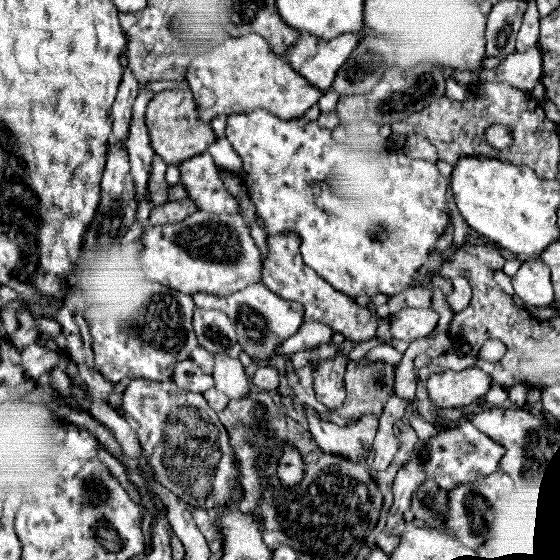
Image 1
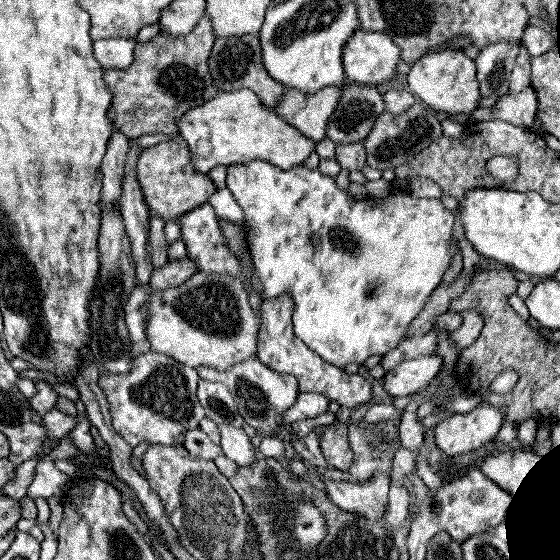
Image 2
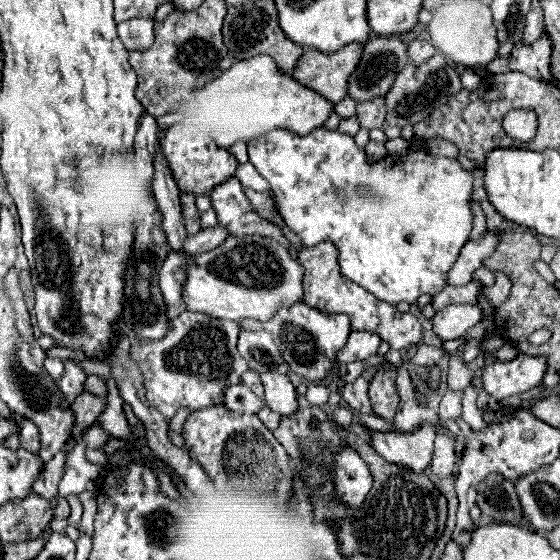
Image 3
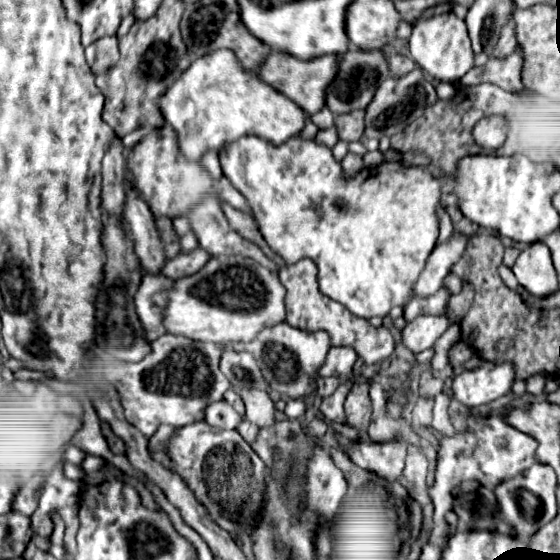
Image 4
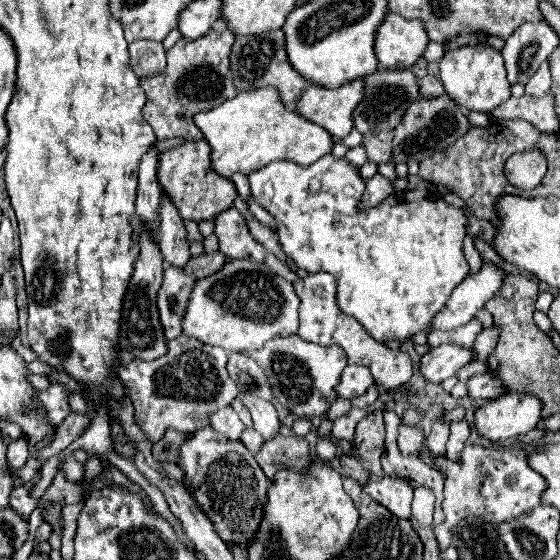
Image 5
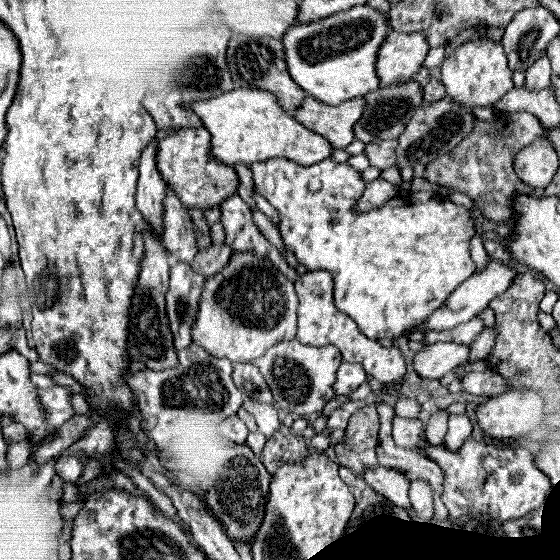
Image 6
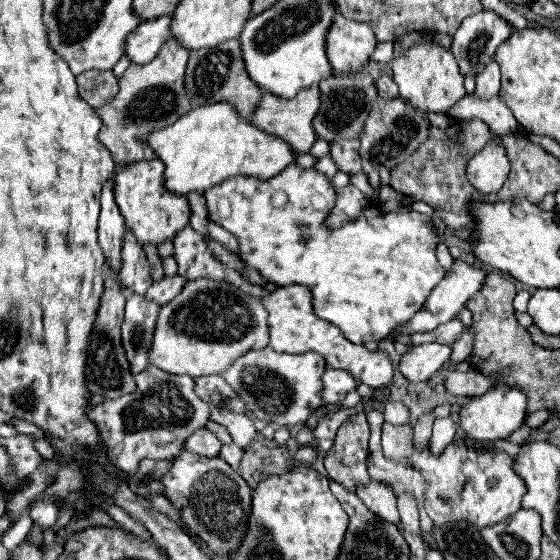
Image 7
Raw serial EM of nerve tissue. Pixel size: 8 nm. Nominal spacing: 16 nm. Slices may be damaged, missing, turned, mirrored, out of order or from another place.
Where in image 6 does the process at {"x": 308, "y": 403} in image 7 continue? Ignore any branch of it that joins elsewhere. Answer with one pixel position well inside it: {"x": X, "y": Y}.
{"x": 302, "y": 380}

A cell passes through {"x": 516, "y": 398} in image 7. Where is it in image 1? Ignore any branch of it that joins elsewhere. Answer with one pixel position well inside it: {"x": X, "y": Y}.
{"x": 450, "y": 390}

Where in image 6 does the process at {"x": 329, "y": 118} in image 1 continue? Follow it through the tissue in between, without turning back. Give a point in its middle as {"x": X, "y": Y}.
{"x": 359, "y": 161}

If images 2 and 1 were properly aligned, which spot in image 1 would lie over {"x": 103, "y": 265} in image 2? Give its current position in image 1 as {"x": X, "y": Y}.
{"x": 105, "y": 200}

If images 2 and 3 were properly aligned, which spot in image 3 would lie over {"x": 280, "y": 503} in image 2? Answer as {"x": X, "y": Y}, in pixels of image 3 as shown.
{"x": 325, "y": 455}

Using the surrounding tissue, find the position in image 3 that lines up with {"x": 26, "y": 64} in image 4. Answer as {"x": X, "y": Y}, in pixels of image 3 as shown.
{"x": 57, "y": 33}

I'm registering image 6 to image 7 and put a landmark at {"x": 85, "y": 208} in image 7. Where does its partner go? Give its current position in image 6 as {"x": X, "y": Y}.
{"x": 121, "y": 177}

